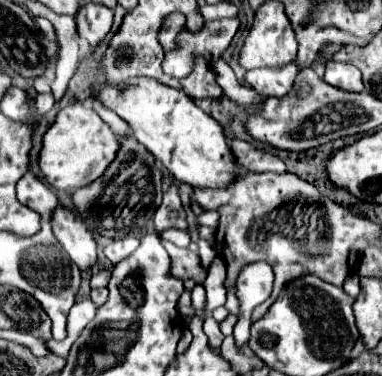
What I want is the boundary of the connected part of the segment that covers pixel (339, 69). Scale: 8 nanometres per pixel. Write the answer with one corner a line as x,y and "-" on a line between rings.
327,62
327,70
323,80
335,88
347,90
347,92
363,92
363,82
361,74
355,66
345,64
345,62

